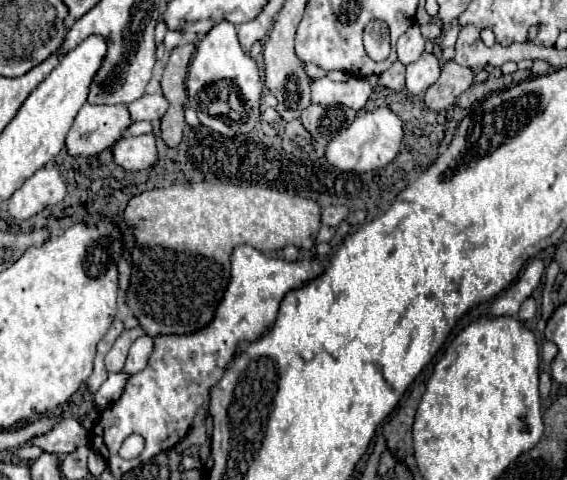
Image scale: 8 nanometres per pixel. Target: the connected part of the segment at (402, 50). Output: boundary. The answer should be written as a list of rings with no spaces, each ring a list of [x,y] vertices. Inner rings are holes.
[[[413,24],[413,28],[409,28],[397,42],[397,56],[403,64],[411,64],[415,62],[425,48],[425,38],[419,32],[419,24]]]

